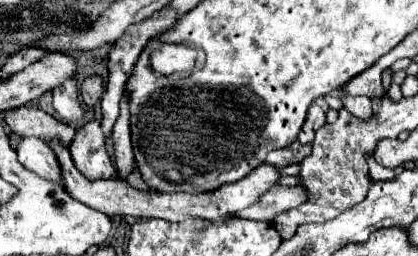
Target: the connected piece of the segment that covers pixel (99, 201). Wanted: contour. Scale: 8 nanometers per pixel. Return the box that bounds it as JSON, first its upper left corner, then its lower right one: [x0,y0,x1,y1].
[51,145,279,221]

